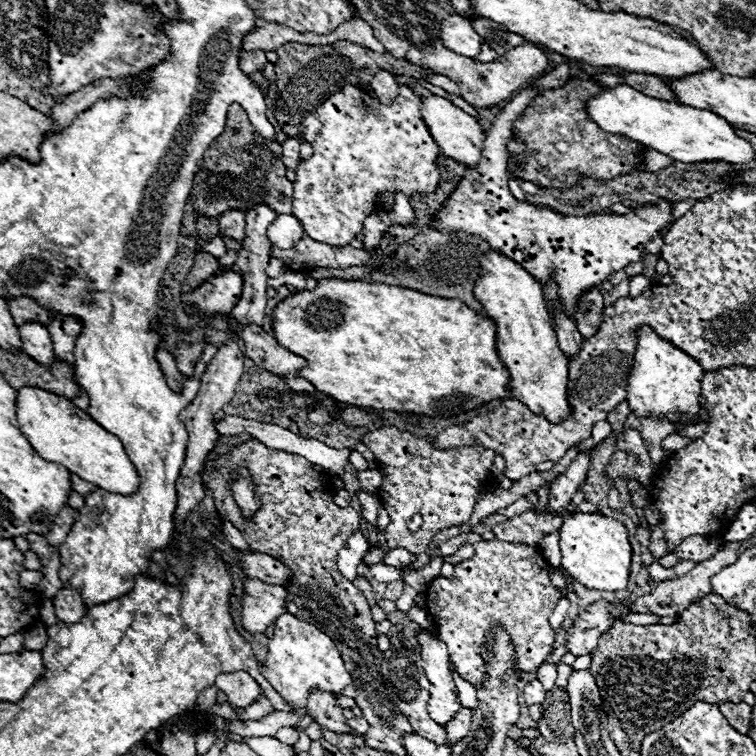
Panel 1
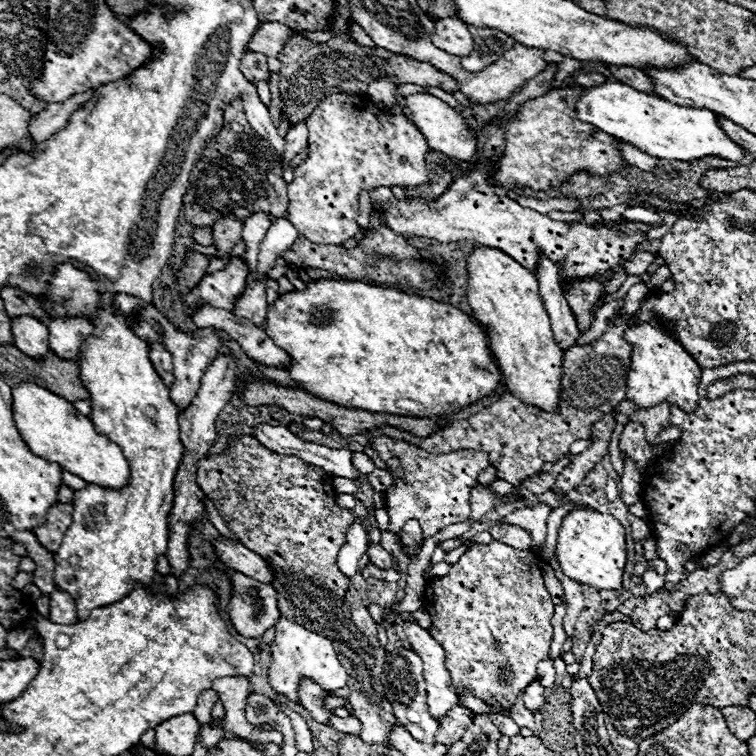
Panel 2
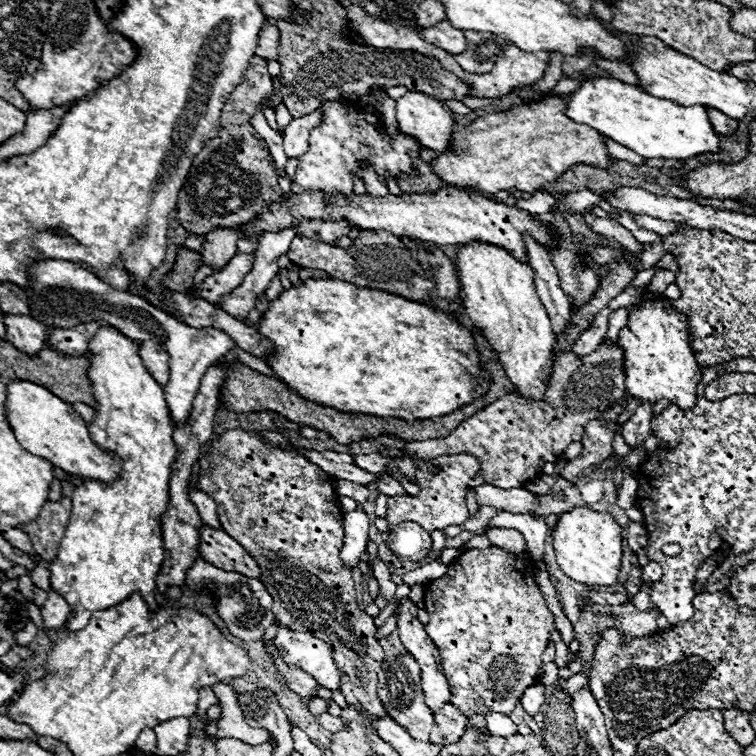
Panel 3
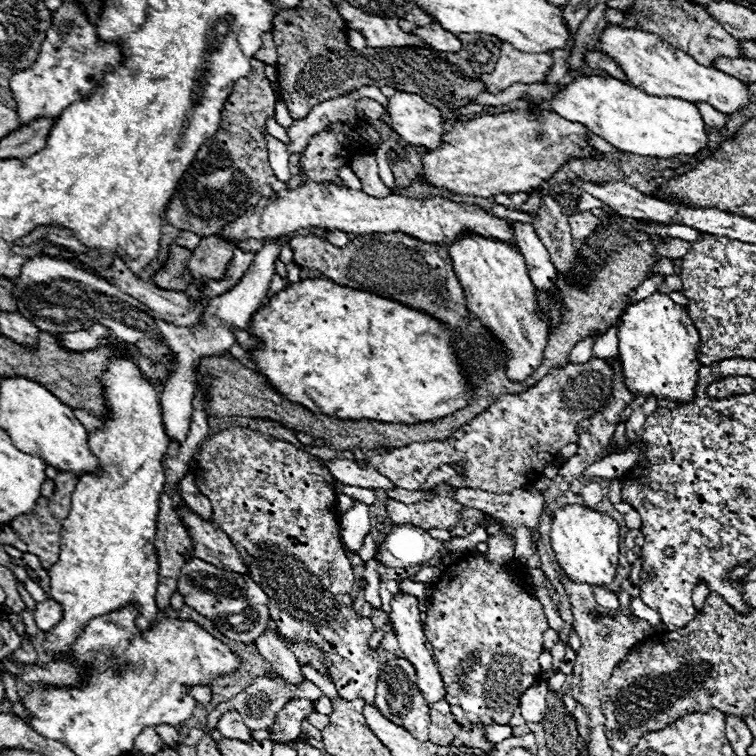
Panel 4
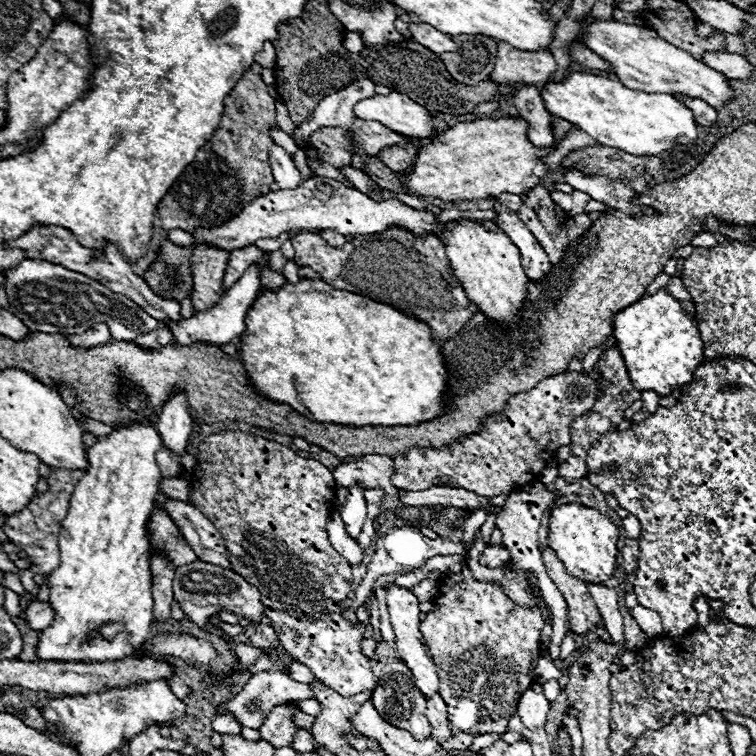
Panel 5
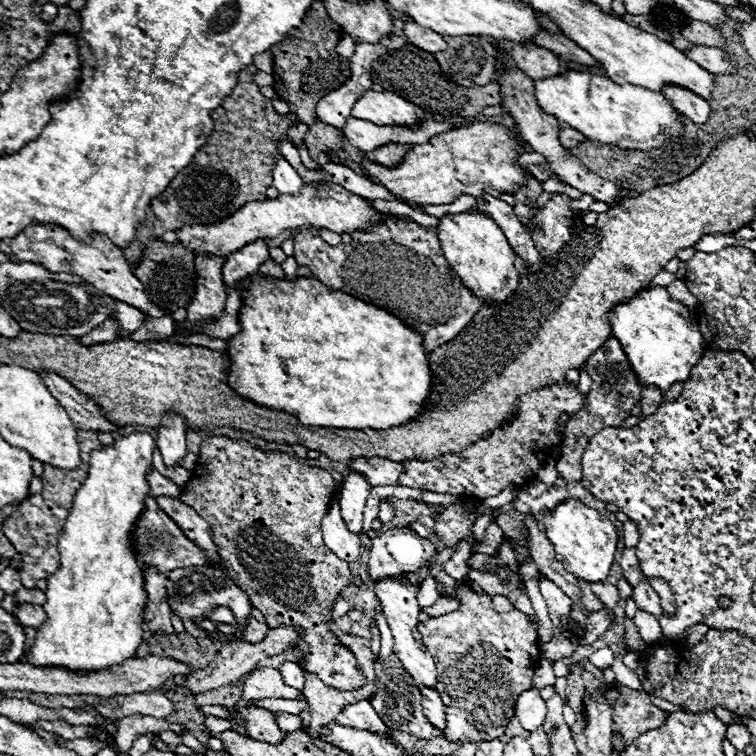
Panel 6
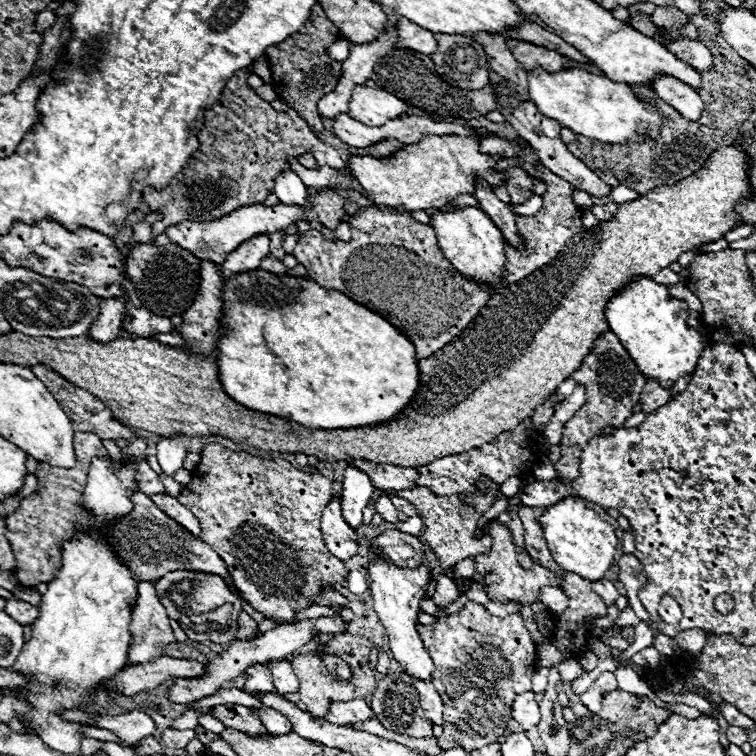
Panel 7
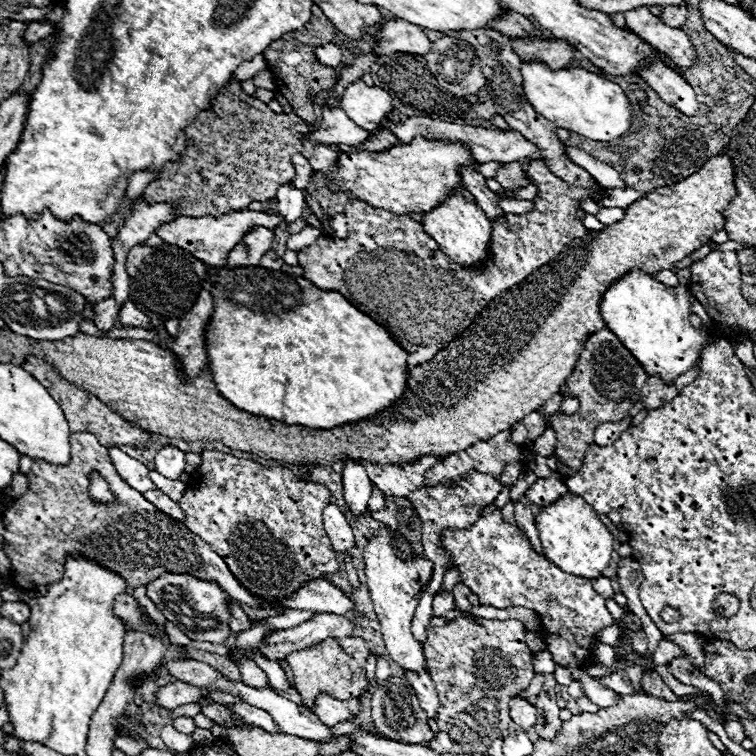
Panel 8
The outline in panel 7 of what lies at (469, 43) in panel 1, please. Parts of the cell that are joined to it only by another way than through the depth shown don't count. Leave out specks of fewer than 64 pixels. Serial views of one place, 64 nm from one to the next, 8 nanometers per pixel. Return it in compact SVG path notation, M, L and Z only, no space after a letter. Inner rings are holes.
M398 18L396 32L398 32L396 48L420 50L422 54L432 54L432 52L438 50L438 44L434 40L434 34L430 30L424 30L424 28L412 24L406 18Z

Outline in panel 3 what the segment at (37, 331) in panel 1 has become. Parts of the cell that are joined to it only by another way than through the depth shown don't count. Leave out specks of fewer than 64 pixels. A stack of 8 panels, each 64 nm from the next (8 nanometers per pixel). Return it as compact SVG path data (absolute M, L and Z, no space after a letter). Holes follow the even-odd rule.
M6 314L4 328L8 342L16 342L16 346L20 346L20 350L28 350L28 354L36 354L44 344L44 338L48 338L46 326L40 326L40 322L30 316Z

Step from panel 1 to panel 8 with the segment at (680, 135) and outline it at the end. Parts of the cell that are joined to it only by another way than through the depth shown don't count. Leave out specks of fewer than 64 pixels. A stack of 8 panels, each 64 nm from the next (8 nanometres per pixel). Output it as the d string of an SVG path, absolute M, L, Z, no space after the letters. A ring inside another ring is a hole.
M520 62L520 74L524 98L532 104L536 114L556 122L558 128L566 128L590 140L610 142L620 138L632 126L630 106L622 88L600 78L598 74L582 68L550 70L542 62Z

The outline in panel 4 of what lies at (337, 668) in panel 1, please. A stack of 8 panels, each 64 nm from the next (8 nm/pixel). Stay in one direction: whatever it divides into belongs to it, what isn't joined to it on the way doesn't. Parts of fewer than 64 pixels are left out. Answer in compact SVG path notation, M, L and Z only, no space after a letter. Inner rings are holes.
M294 644L294 646L288 646L300 664L310 664L314 666L320 674L326 676L326 666L324 666L324 654L320 654L320 650L316 646L308 646L308 644Z

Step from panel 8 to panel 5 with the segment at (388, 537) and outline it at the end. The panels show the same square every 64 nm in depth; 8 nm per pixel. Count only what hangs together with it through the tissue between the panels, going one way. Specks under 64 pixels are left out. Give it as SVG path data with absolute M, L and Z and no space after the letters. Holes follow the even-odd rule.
M388 584L388 588L386 588L386 604L388 604L388 614L390 614L390 624L392 624L392 630L394 630L394 636L396 636L396 648L400 652L402 662L412 670L416 686L424 696L436 694L438 686L440 686L440 678L436 674L436 664L428 654L428 646L424 646L424 638L422 638L422 634L418 630L420 628L420 604L418 604L418 598L406 588Z

